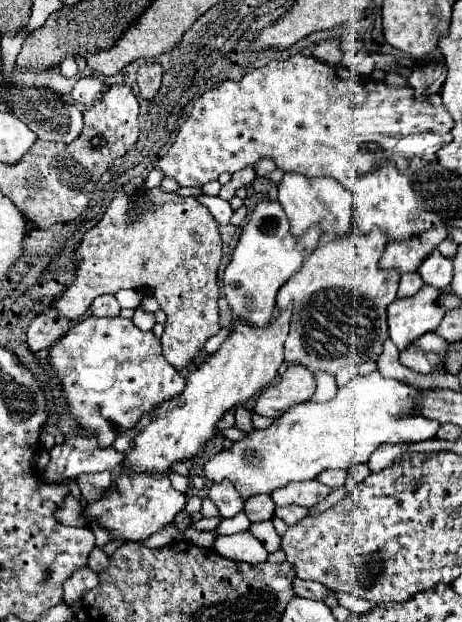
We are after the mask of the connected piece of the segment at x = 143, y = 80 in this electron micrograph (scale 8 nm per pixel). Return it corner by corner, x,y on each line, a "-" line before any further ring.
143,63
137,71
137,85
143,99
153,99
161,87
163,67
159,63

